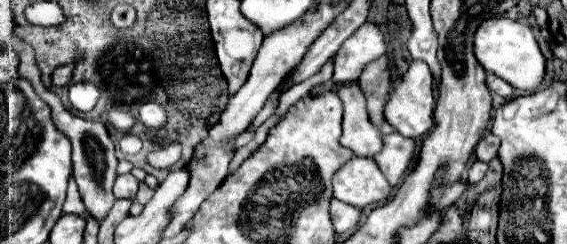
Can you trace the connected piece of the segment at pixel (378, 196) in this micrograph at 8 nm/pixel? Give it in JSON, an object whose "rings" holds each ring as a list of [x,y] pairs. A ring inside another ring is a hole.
{"rings":[[[352,158],[352,162],[338,170],[332,184],[334,198],[356,208],[386,202],[392,192],[392,186],[388,186],[388,180],[380,172],[374,158]]]}

